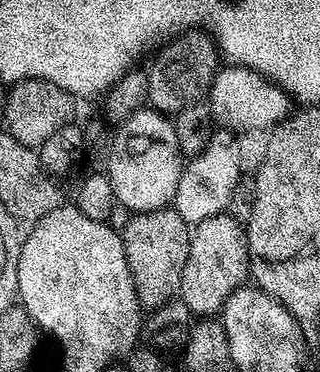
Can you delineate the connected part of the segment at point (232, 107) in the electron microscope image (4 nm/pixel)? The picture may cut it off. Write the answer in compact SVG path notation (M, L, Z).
M233 63L219 68L215 73L208 100L215 122L234 131L246 131L249 125L262 125L266 130L269 130L284 118L289 117L292 112L291 94L281 85L265 74L258 73L255 69Z

